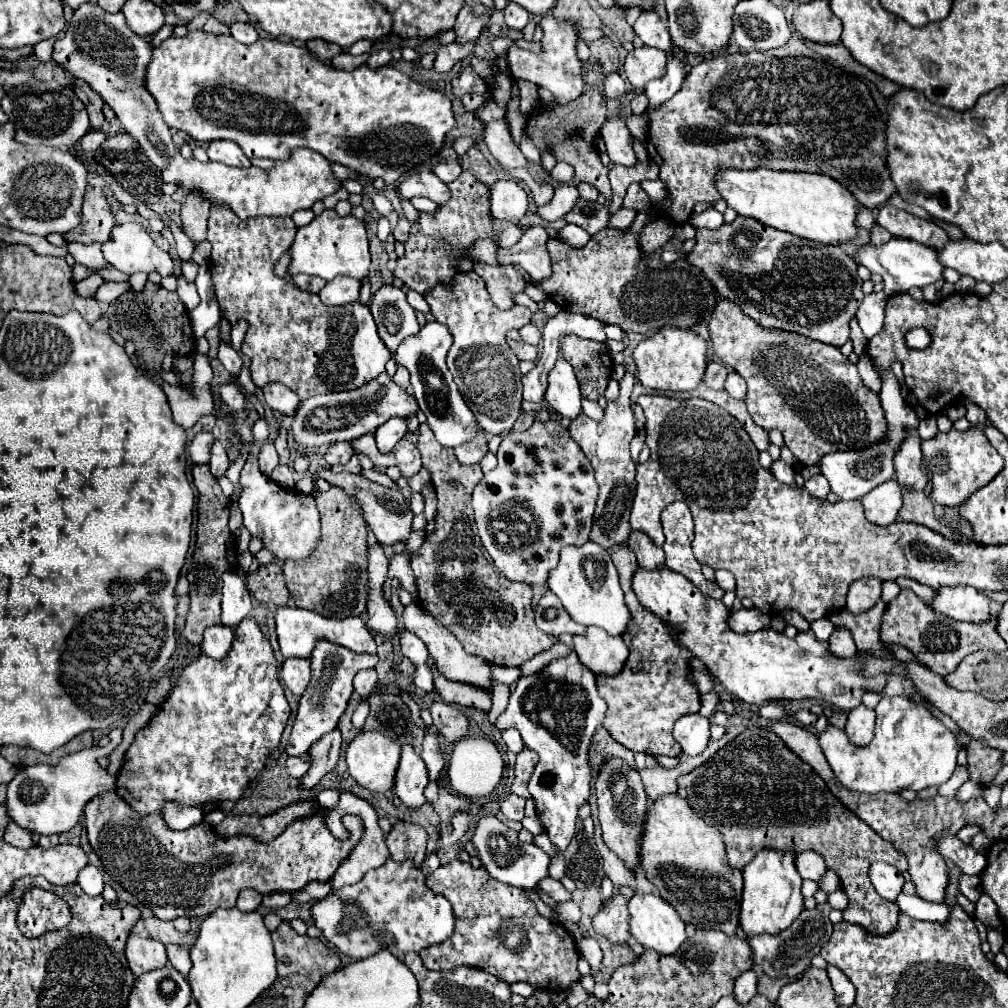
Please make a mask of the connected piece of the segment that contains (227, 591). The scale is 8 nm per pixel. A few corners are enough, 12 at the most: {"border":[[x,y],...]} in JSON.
{"border":[[236,572],[222,576],[222,624],[234,628],[252,610]]}

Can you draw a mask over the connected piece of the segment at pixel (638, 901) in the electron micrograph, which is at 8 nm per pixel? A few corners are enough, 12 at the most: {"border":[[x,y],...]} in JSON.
{"border":[[656,894],[628,902],[630,934],[672,954],[686,940],[678,912]]}

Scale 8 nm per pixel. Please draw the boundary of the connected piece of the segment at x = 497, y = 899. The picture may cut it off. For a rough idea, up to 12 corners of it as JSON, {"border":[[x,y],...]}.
{"border":[[452,860],[426,878],[452,938],[428,970],[468,964],[508,984],[566,990],[576,942],[524,890]]}

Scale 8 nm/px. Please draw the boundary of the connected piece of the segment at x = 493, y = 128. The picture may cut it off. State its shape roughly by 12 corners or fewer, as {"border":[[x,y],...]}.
{"border":[[504,118],[486,124],[484,142],[504,168],[526,168]]}

